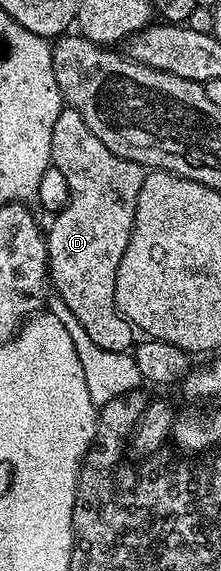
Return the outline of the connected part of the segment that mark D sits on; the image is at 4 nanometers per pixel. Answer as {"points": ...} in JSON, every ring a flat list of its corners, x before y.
{"points":[[70,106,64,107,53,126,51,162,54,168,61,170,61,174,65,174,65,183,69,186,69,202,60,212,54,213,52,220,55,221,52,222,51,229,48,227,45,232,50,283,65,306,73,310,73,318,85,326,85,334,89,334,97,346,114,352,128,351,133,344,133,325,119,314,119,307,115,304,115,283,117,266,121,266,125,246,129,246,135,225,137,198,141,194,145,169,142,164,129,162,113,154,113,150,109,150,109,146,105,146,105,142,101,142,101,138,97,138,89,126,85,126,79,111]]}

